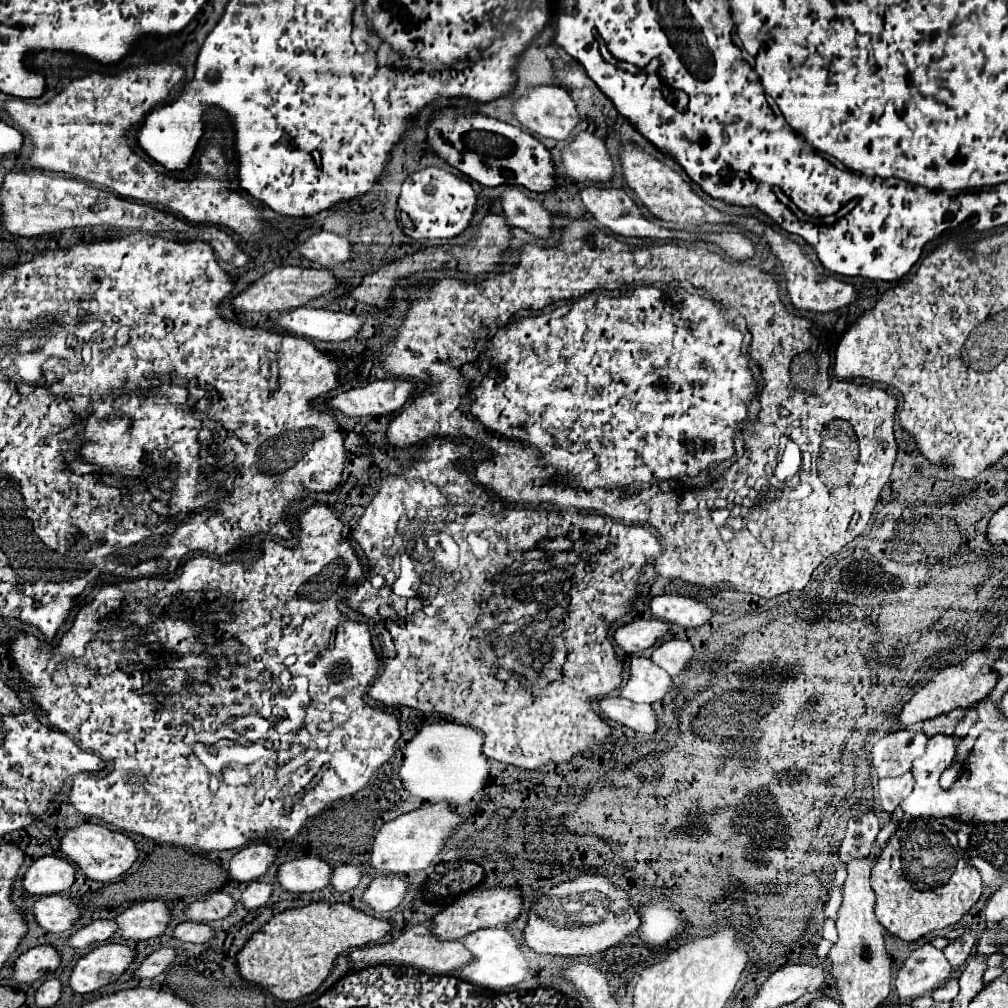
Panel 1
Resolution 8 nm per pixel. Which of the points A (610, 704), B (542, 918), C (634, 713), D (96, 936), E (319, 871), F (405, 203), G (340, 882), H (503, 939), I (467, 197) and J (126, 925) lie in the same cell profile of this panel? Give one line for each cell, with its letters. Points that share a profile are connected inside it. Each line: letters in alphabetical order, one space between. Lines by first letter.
A C
B
D
E
F I
G
H
J

